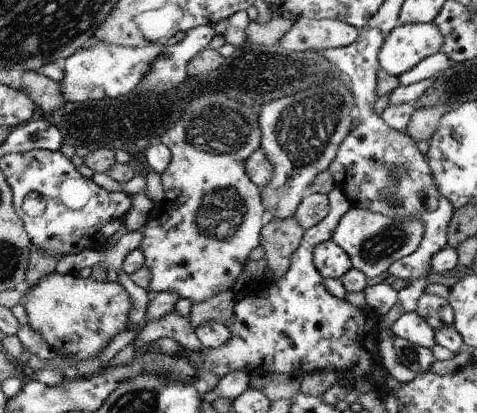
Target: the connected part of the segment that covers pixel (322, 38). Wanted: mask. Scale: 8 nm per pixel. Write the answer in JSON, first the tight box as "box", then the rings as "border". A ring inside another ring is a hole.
{"box":[281,17,359,51],"border":[[[300,17],[281,36],[283,49],[293,51],[322,51],[352,44],[359,28],[340,19],[309,19]]]}

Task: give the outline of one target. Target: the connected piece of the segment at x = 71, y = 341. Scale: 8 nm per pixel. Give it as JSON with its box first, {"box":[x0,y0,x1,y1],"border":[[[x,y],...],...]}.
{"box":[24,271,132,361],"border":[[[54,271],[39,278],[35,285],[25,288],[25,291],[28,302],[24,308],[27,310],[28,326],[40,334],[50,348],[62,357],[76,361],[94,359],[115,334],[126,330],[126,324],[129,322],[132,299],[120,283],[99,282],[91,276],[84,279],[75,272],[60,274]]]}

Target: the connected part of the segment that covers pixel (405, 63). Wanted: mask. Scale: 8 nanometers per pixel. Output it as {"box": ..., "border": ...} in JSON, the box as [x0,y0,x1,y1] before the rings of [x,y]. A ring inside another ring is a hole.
{"box":[378,22,443,77],"border":[[[435,22],[396,26],[385,37],[378,53],[379,65],[399,77],[441,50],[443,34]]]}

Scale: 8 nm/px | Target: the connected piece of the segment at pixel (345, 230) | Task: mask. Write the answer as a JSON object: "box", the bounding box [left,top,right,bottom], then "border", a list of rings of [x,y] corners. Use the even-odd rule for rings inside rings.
{"box":[331,206,425,278],"border":[[[350,206],[338,221],[331,239],[348,254],[352,267],[372,278],[386,272],[393,262],[412,254],[420,246],[424,236],[425,224],[416,215],[391,217],[362,207]]]}

